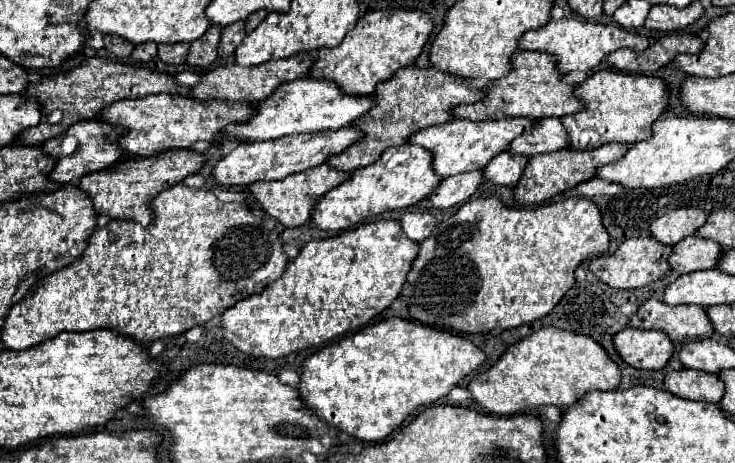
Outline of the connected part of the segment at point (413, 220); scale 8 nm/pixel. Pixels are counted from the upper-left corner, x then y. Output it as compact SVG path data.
M418 210L402 214L398 222L402 226L402 232L414 242L428 238L432 228L436 226L436 218L430 212L418 212Z

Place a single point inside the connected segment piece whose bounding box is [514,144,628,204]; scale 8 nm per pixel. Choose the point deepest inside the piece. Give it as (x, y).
(545, 175)

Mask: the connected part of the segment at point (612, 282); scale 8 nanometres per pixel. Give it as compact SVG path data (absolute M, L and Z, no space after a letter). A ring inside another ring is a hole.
M652 236L628 238L626 242L620 244L620 248L614 254L602 254L602 256L592 258L590 272L594 272L602 282L606 282L608 286L614 286L614 288L624 288L624 290L626 288L640 288L640 286L646 286L670 272L670 266L668 266L670 252L672 252L670 246L660 244Z

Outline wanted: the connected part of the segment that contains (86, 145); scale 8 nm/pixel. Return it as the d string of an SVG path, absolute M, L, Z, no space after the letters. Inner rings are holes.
M86 120L86 122L78 122L78 124L72 124L66 134L62 134L60 138L50 138L48 142L42 144L42 150L52 156L56 160L52 172L48 174L52 182L56 184L66 184L66 182L76 182L80 180L84 174L90 174L90 172L96 172L96 170L104 170L108 168L110 164L114 164L120 156L122 156L122 150L118 148L118 136L122 134L120 128L112 128L110 124L100 124L100 120ZM64 136L74 136L78 140L78 148L74 154L66 156L62 152L62 140Z

